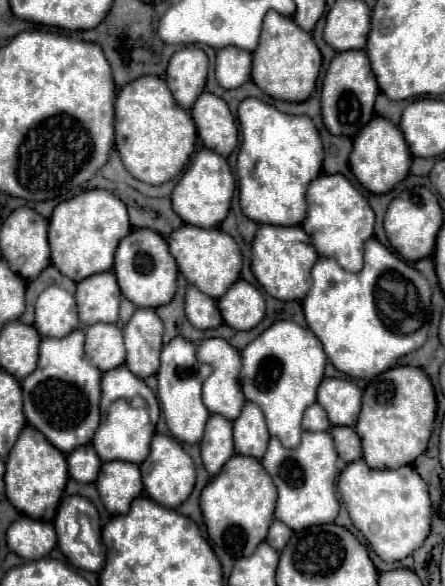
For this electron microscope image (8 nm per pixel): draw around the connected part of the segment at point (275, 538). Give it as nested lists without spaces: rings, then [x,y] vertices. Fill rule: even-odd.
[[[275,519],[275,521],[271,523],[271,527],[269,527],[267,543],[269,543],[273,549],[283,551],[283,547],[285,547],[287,541],[289,541],[289,537],[291,537],[291,529],[289,529],[285,523],[281,523],[281,521]]]

